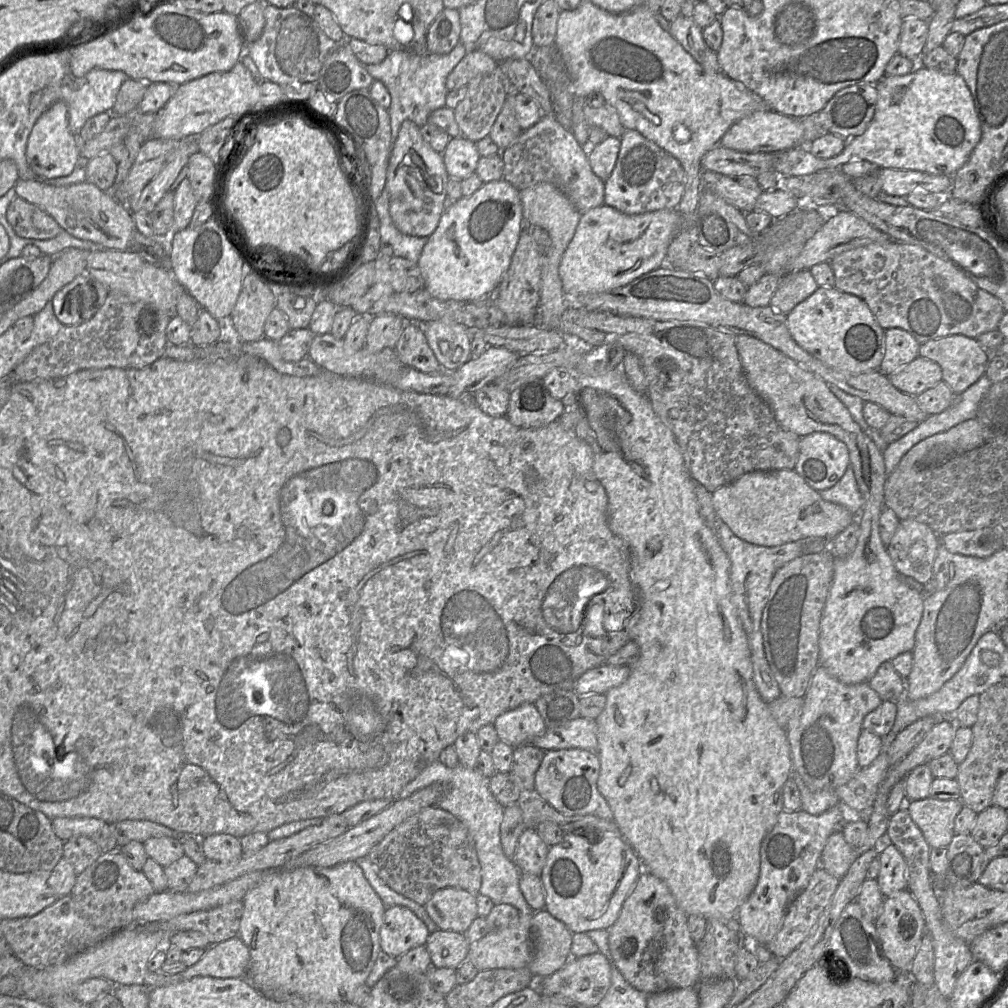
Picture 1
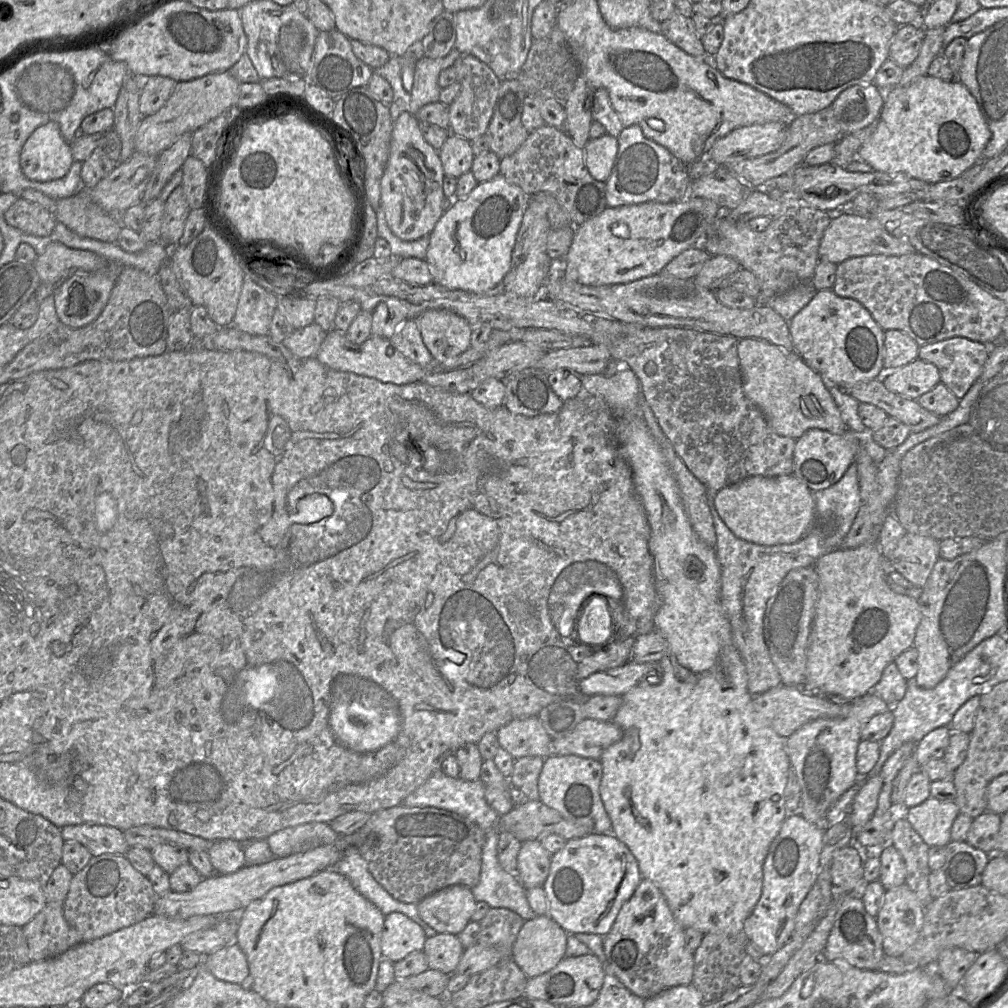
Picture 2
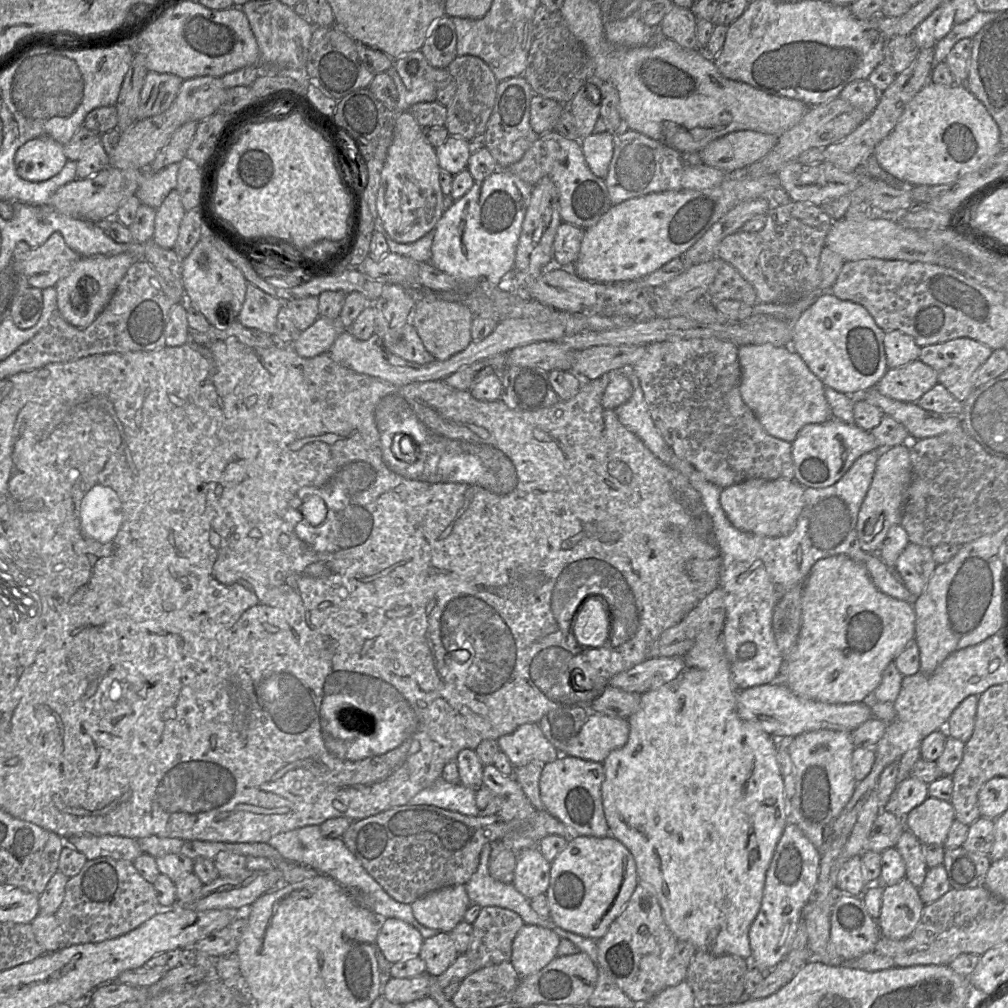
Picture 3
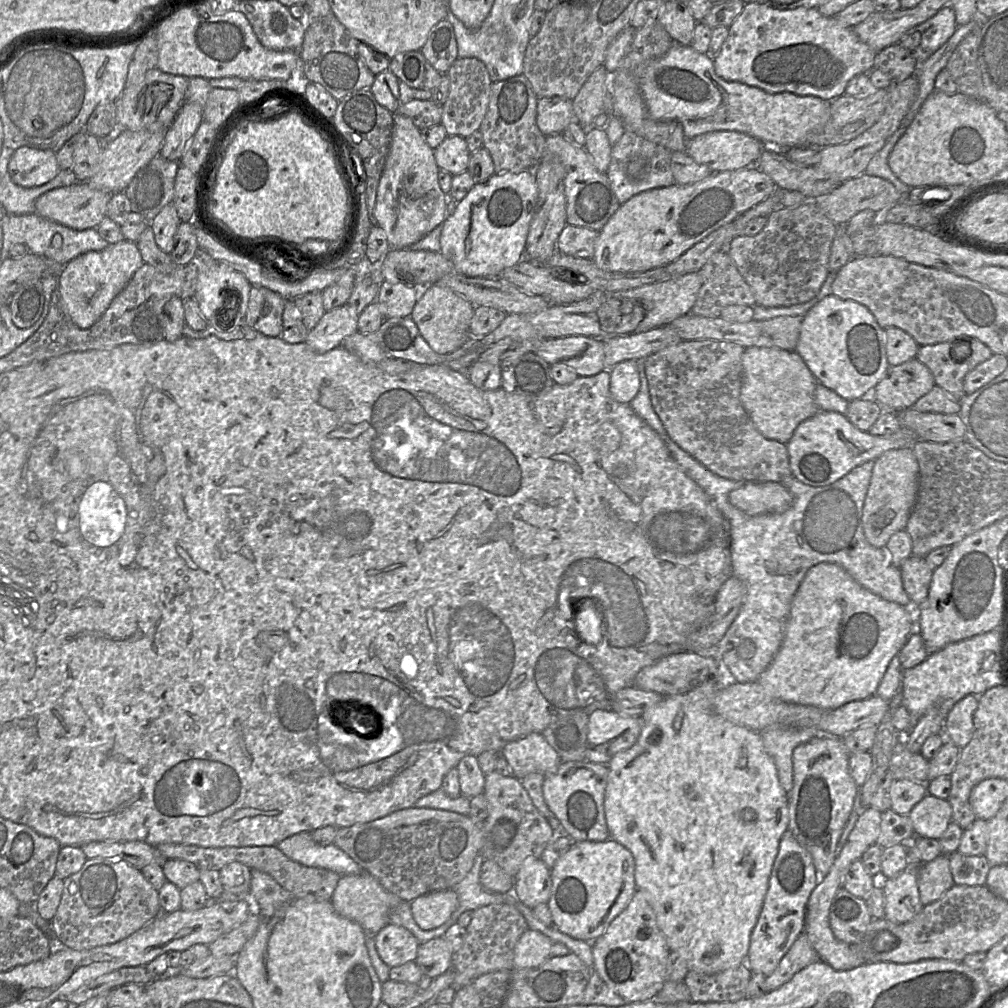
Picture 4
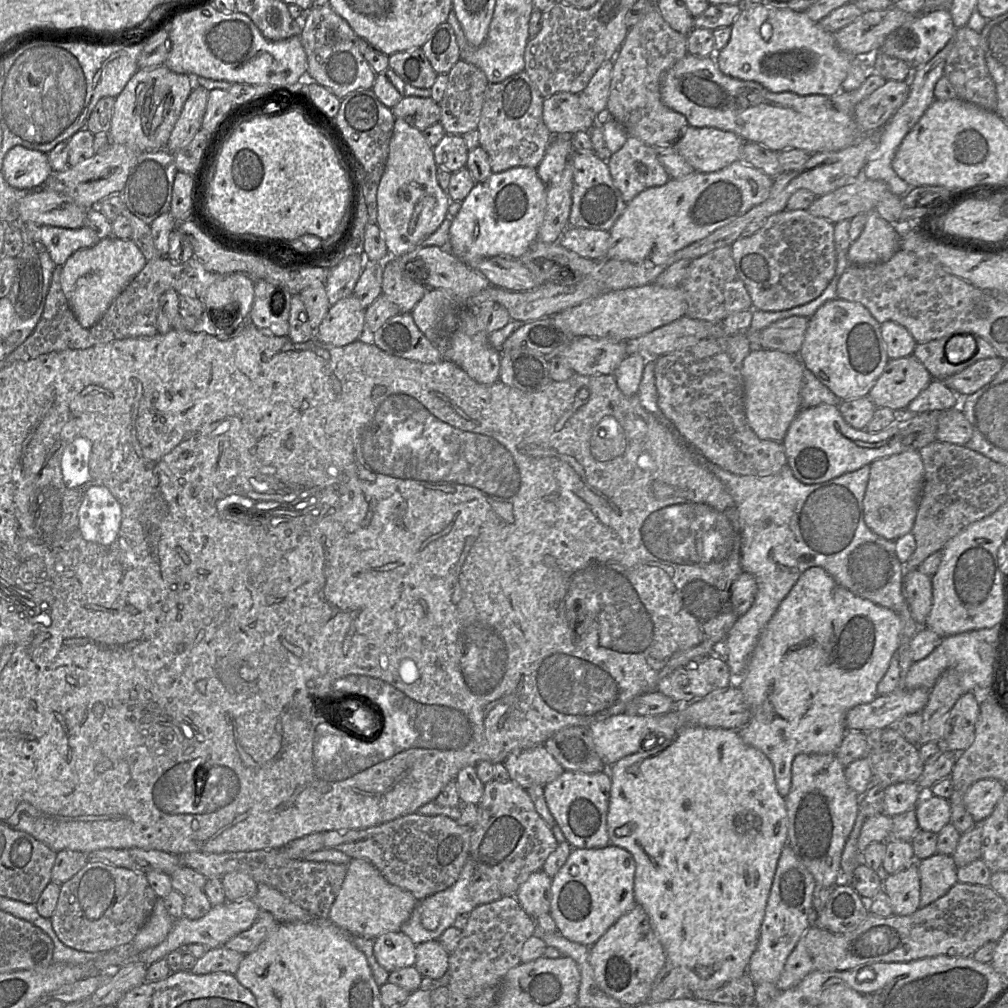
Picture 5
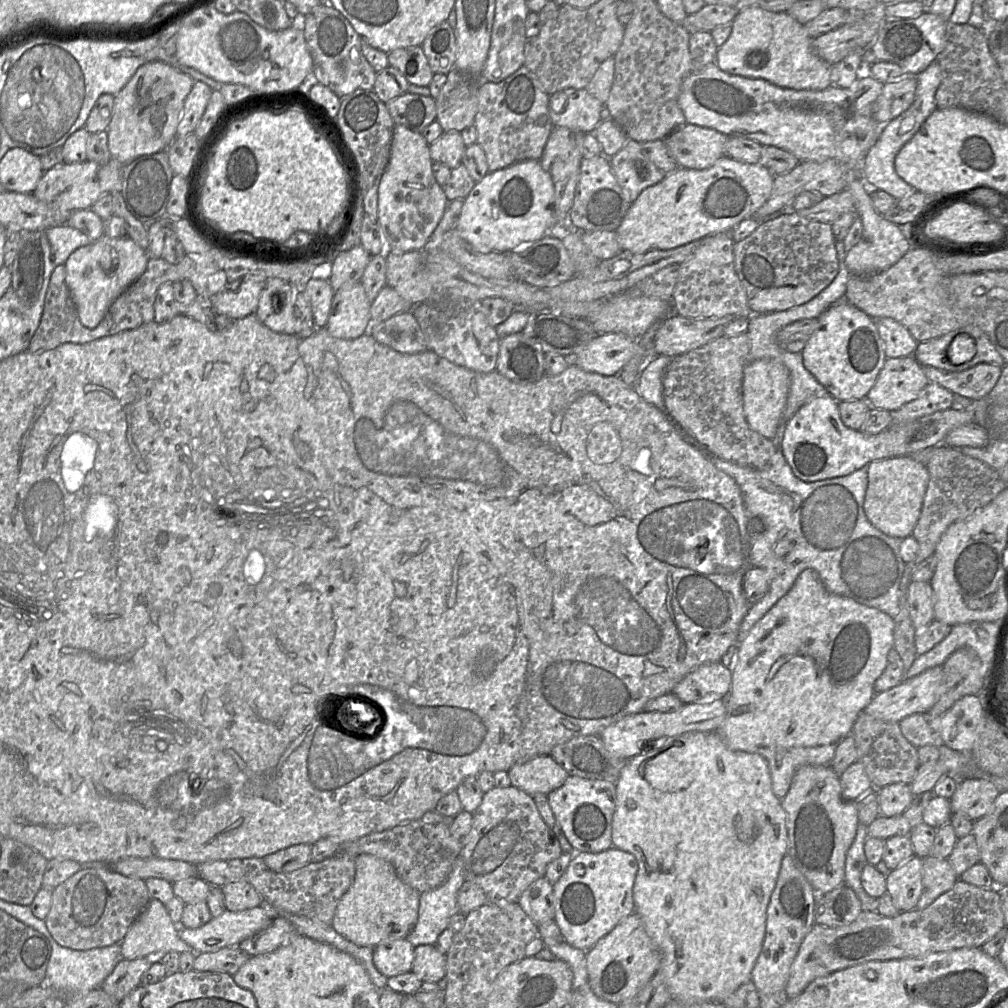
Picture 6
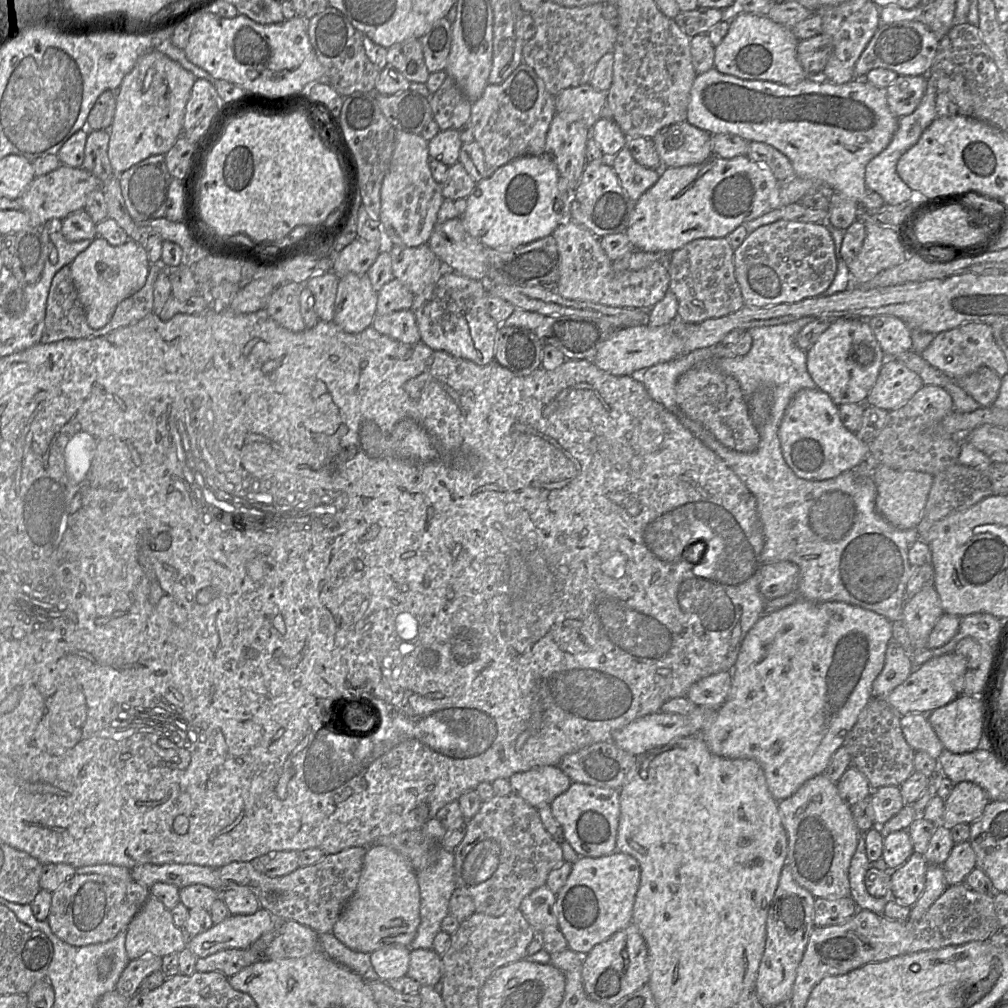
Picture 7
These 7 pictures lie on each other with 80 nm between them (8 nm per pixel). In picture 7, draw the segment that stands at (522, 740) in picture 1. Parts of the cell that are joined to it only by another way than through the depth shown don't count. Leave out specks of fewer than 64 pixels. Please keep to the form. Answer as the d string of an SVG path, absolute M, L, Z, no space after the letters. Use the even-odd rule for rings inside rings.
M557 765L537 766L517 772L508 780L512 793L536 809L550 805L556 796L569 788L572 782Z

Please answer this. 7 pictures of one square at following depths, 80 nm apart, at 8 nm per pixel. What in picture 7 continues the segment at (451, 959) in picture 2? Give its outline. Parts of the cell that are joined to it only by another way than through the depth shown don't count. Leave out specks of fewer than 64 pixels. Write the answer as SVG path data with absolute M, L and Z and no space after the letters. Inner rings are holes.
M411 949L410 963L406 974L421 986L434 986L443 975L441 956L433 949Z

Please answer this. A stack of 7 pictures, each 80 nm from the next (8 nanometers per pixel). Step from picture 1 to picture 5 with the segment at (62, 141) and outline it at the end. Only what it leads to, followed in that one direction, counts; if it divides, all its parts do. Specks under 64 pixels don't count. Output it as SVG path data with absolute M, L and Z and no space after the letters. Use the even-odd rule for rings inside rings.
M16 145L6 153L2 172L10 186L36 190L44 185L53 170L47 153Z

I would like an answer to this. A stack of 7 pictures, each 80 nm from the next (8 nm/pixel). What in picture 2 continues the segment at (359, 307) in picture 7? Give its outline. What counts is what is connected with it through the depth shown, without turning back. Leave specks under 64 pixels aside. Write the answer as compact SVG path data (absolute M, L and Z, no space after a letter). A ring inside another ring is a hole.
M312 323L302 329L294 330L282 344L295 357L308 359L315 357L327 333L318 324Z

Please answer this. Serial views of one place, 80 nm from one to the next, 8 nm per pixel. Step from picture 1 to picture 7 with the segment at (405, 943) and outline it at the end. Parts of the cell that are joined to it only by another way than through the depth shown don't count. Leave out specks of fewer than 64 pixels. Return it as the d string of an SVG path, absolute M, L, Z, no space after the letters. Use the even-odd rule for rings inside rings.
M405 945L383 947L370 953L370 962L381 980L399 979L408 972L410 951Z

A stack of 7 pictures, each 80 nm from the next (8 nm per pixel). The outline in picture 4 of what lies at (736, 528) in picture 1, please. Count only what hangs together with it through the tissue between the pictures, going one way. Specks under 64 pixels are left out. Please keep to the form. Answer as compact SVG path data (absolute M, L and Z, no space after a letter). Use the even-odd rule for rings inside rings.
M746 482L728 495L729 503L750 516L783 513L793 504L790 491L779 482Z

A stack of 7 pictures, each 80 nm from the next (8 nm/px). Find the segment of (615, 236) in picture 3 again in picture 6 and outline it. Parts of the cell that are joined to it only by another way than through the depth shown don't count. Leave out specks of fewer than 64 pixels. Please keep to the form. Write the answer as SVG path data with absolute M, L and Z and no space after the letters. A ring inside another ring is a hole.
M729 156L719 158L711 167L695 170L678 167L657 184L644 189L616 230L622 251L645 254L651 250L670 250L704 237L729 233L741 221L751 218L768 200L775 175L765 166L738 161Z

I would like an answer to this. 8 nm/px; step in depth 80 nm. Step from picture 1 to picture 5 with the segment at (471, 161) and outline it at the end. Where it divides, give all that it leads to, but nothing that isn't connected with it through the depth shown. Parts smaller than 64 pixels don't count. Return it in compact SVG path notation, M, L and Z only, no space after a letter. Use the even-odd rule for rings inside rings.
M445 134L433 152L436 164L451 173L466 167L469 150L462 135Z

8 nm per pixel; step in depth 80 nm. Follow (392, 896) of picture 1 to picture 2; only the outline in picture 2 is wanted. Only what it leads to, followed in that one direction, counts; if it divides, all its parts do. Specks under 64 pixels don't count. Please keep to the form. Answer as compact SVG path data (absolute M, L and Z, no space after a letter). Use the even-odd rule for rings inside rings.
M346 847L341 859L332 868L345 876L352 886L385 916L392 912L401 912L419 924L427 937L437 934L420 918L416 903L405 903L395 899L375 880L368 869L367 861L356 847Z

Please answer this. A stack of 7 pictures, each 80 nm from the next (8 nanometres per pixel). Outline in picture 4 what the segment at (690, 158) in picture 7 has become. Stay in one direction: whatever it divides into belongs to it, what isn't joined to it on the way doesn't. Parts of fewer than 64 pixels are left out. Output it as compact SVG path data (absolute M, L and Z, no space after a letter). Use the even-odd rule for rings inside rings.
M712 131L687 141L685 152L698 164L708 166L713 173L756 166L766 145L750 135L738 131Z

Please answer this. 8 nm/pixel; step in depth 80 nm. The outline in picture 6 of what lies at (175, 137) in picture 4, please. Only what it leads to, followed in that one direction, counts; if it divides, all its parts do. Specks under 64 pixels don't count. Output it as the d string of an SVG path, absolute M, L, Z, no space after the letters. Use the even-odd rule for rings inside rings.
M194 81L190 93L187 95L182 115L177 126L176 137L184 137L194 133L200 122L213 89L201 81Z

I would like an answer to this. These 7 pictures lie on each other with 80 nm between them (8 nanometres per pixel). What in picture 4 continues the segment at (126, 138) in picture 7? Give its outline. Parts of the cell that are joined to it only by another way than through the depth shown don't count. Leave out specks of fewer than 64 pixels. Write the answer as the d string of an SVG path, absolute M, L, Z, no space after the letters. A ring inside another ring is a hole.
M155 67L146 72L141 84L125 86L116 100L118 130L167 130L184 103L189 80L185 76L166 73Z

